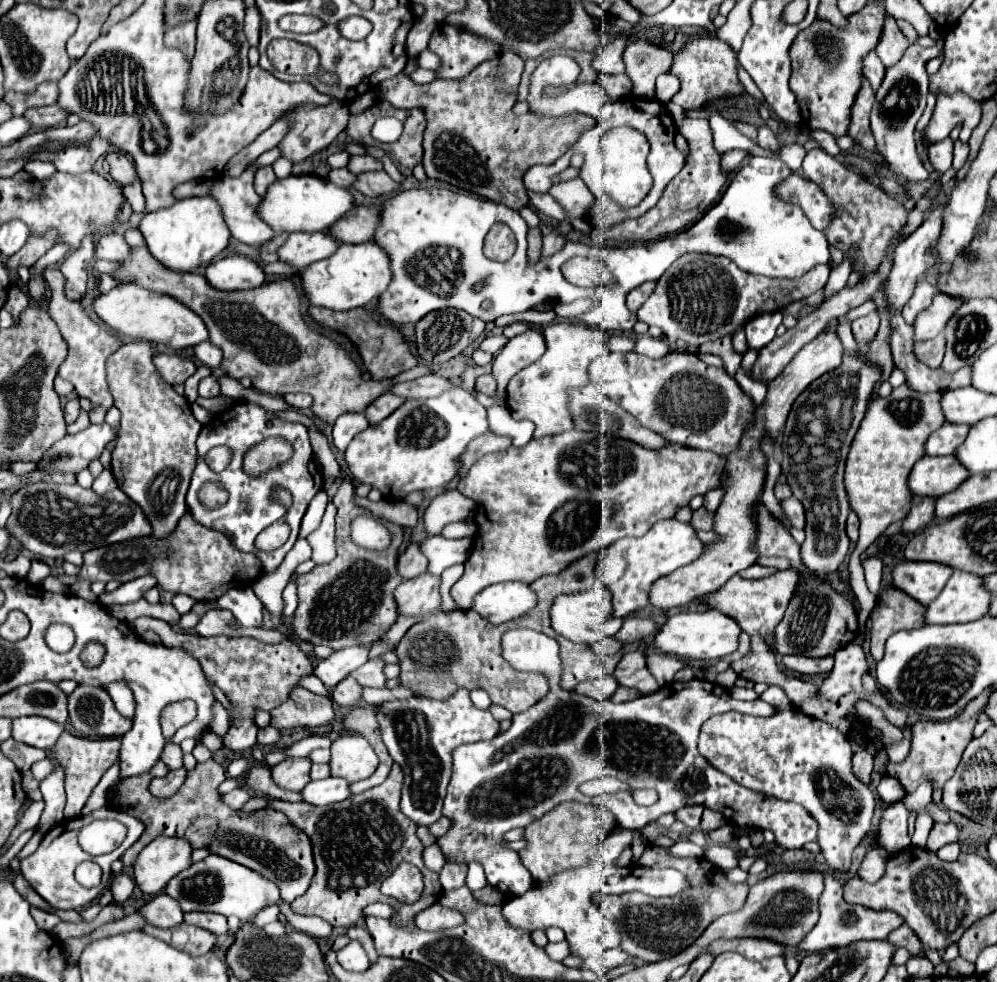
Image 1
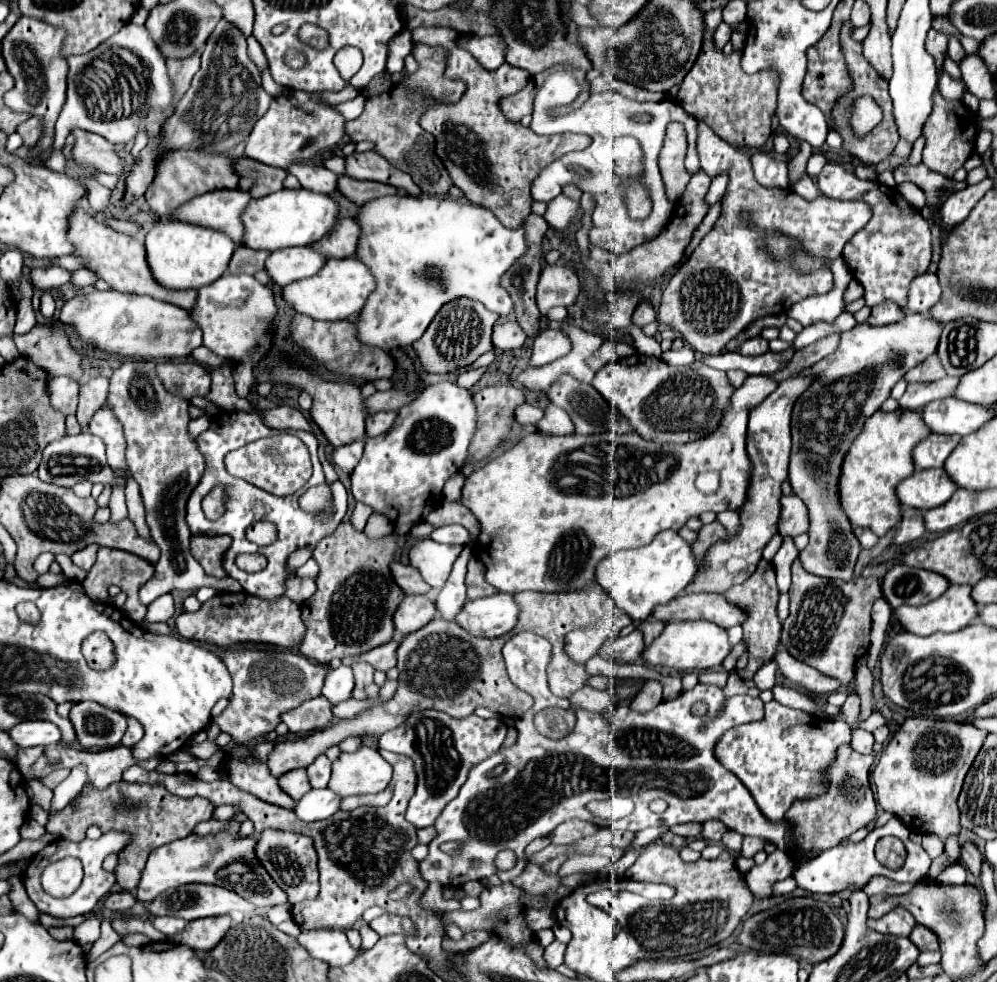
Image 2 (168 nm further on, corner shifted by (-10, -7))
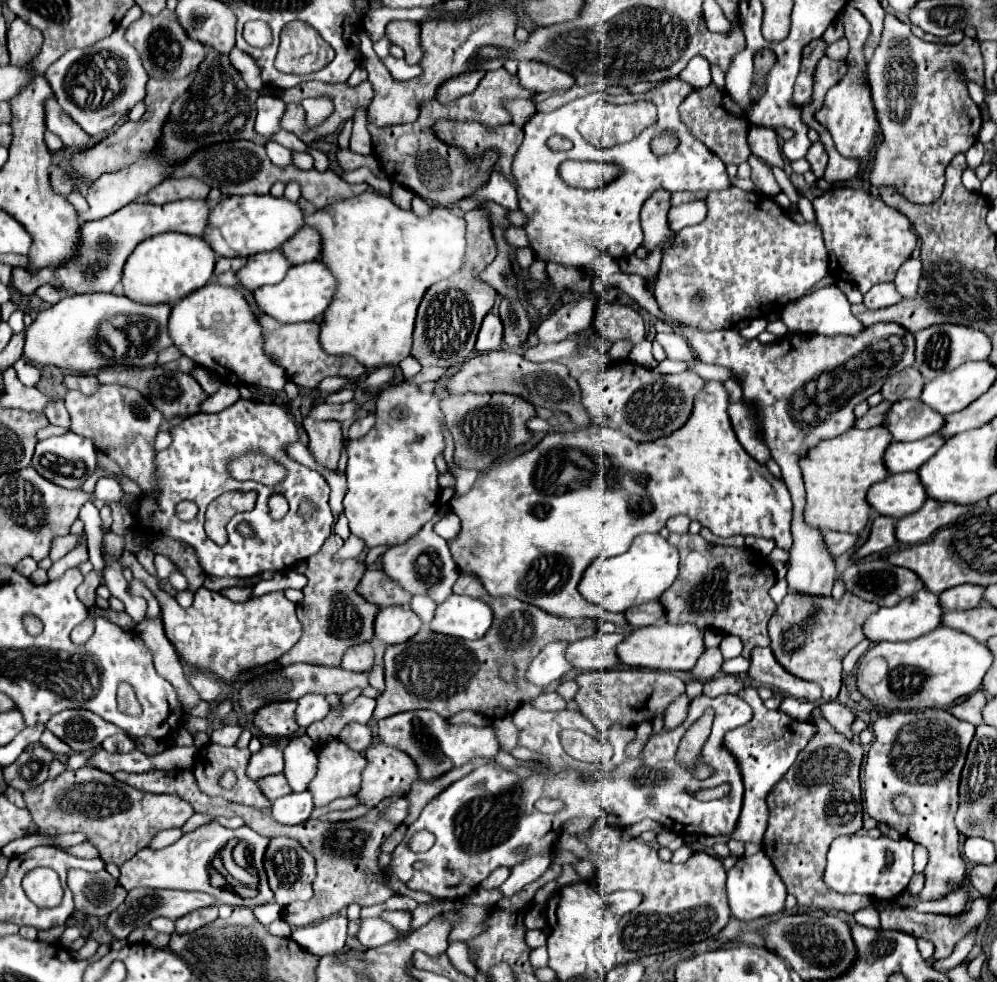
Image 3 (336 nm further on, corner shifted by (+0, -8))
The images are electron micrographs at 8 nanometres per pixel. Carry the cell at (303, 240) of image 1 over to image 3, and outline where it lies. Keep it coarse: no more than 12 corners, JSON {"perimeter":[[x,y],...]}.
{"perimeter":[[282,250],[248,258],[238,272],[244,288],[284,280],[292,262]]}

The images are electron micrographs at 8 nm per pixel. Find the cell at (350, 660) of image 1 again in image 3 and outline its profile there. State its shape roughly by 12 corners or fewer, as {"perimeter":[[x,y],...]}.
{"perimeter":[[308,694],[298,700],[296,722],[308,728],[330,710],[326,696]]}

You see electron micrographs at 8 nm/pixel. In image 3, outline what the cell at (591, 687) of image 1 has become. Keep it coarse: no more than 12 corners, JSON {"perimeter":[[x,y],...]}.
{"perimeter":[[558,692],[532,700],[540,710],[564,710],[568,702]]}

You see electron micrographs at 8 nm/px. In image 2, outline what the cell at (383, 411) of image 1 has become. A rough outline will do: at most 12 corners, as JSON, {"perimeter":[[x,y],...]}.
{"perimeter":[[396,411],[368,415],[366,437],[386,433]]}

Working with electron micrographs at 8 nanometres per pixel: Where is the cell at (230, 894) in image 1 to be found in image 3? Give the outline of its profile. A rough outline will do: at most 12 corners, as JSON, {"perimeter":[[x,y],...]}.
{"perimeter":[[136,888],[106,920],[114,938],[216,906],[204,892]]}

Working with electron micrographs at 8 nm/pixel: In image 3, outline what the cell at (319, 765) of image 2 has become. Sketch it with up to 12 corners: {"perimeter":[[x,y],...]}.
{"perimeter":[[310,736],[284,748],[284,776],[294,792],[316,776],[318,750]]}

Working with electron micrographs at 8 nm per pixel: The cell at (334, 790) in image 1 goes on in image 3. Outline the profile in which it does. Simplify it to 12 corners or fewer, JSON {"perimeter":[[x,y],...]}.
{"perimeter":[[292,792],[272,804],[280,824],[302,824],[314,802],[310,792]]}

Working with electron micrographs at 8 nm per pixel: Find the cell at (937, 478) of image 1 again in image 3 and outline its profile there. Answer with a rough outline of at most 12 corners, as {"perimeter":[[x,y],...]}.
{"perimeter":[[918,472],[892,474],[868,490],[870,506],[892,518],[920,510]]}

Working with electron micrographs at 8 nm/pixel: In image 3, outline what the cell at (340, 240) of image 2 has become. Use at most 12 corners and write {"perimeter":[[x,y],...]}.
{"perimeter":[[304,226],[282,246],[292,264],[320,260],[322,236]]}

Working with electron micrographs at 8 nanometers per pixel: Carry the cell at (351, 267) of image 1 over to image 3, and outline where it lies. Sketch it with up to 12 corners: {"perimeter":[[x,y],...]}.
{"perimeter":[[322,262],[292,266],[254,292],[280,322],[320,322],[338,280]]}

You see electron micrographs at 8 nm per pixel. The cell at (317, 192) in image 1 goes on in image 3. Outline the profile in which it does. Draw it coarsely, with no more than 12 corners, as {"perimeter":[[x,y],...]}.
{"perimeter":[[230,196],[204,238],[218,256],[276,250],[304,226],[296,202]]}

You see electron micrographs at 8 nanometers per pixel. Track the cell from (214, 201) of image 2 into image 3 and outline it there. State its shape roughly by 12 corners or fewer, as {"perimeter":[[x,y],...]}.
{"perimeter":[[206,200],[132,202],[84,222],[84,256],[66,292],[112,292],[144,238],[204,236]]}

